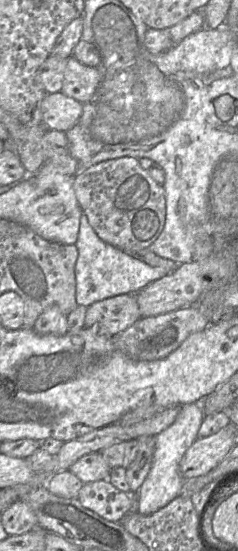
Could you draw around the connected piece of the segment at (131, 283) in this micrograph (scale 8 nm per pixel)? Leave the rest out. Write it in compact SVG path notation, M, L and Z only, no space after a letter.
M82 211L77 242L78 258L75 265L76 301L78 305L93 303L121 294L136 294L155 280L166 276L166 270L153 268L123 250L104 242L94 231Z

